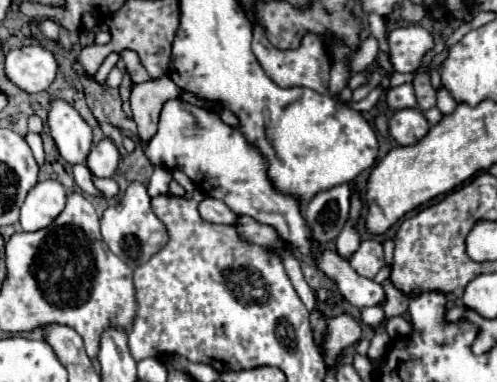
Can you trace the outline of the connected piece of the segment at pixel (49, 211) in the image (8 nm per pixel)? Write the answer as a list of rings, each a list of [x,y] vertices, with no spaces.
[[[58,181],[38,183],[20,209],[20,225],[24,231],[46,229],[64,209],[66,189]]]

